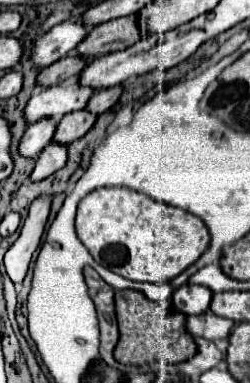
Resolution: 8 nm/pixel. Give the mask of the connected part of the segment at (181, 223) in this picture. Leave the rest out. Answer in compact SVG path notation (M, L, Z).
M97 188L87 194L77 208L75 228L79 240L85 244L97 264L133 282L171 282L183 270L195 264L211 242L207 226L201 218L129 188Z

